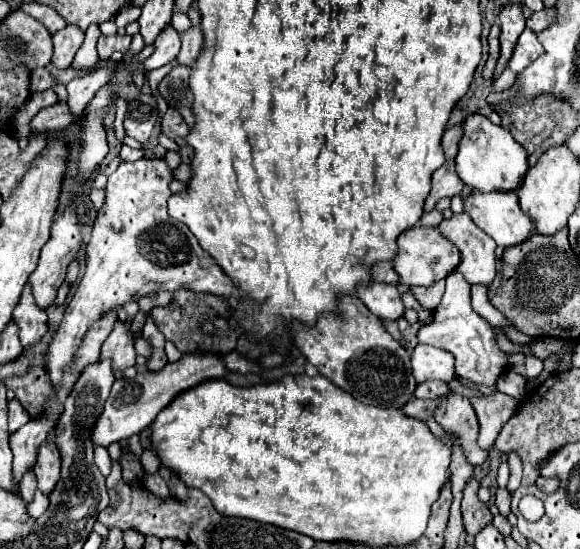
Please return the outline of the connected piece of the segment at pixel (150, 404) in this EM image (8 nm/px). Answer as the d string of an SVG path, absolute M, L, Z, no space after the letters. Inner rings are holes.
M184 355L176 363L166 363L166 367L156 373L138 373L134 379L116 379L110 397L106 401L104 413L92 431L94 445L108 447L114 441L122 441L134 433L144 431L156 419L156 415L166 407L166 403L170 403L174 397L204 381L220 379L226 373L228 371L222 359L218 359L216 355Z

